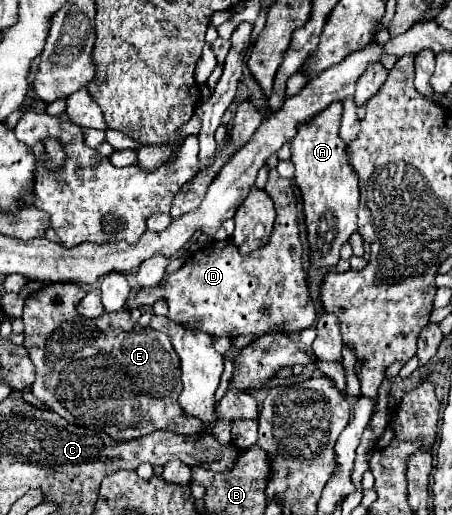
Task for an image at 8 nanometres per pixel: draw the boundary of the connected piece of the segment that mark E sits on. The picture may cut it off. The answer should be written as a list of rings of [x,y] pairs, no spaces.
[[[47,283],[31,297],[27,297],[23,307],[25,323],[25,349],[35,363],[35,383],[33,395],[49,409],[59,413],[63,419],[83,427],[99,427],[113,439],[135,439],[157,429],[167,429],[181,435],[199,435],[199,419],[187,419],[177,397],[181,393],[181,371],[179,357],[171,347],[165,333],[153,331],[151,327],[141,327],[131,323],[129,311],[111,313],[101,319],[83,319],[75,313],[75,305],[83,299],[85,291],[75,283]]]

